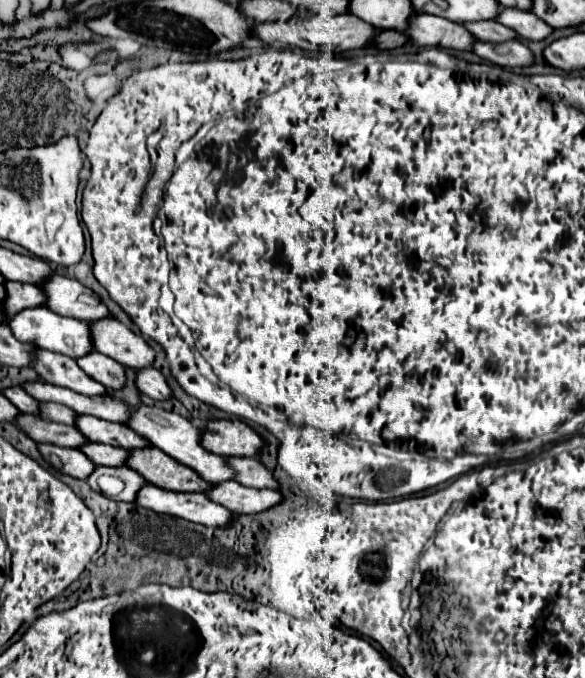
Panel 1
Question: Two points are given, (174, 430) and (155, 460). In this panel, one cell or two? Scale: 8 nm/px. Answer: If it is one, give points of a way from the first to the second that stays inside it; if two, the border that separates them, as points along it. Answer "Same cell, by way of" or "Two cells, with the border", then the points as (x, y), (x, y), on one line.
Two cells, with the border (151, 446), (158, 447), (158, 449), (161, 449), (172, 459), (188, 466), (192, 471), (196, 471)

